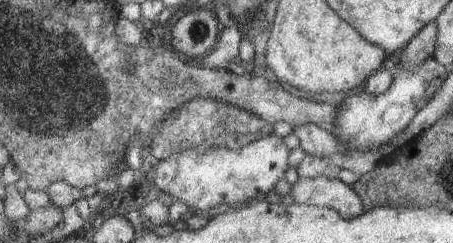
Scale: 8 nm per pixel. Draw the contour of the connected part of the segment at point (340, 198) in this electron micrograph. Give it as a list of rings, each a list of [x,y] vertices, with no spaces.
[[[335,176],[298,178],[291,184],[293,203],[303,203],[334,210],[343,220],[363,214],[363,205],[355,191]]]

